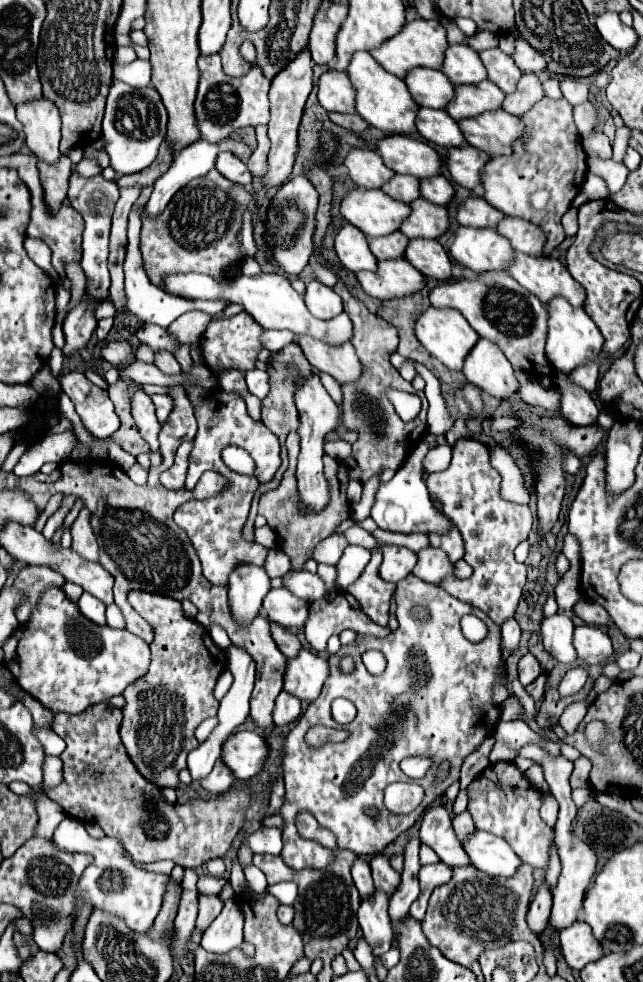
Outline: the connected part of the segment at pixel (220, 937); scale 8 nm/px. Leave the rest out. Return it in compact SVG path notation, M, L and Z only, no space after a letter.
M235 900L225 902L223 912L203 932L201 946L207 952L217 952L217 954L225 954L231 948L240 948L244 952L250 953L250 956L254 956L254 946L244 941L243 914L239 912L239 904Z

